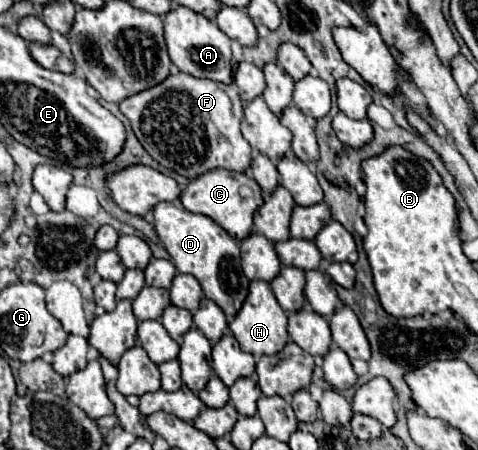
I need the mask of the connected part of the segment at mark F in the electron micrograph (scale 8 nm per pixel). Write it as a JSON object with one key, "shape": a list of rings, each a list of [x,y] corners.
{"shape":[[[170,74],[164,82],[124,98],[120,112],[130,120],[132,130],[144,150],[162,166],[186,178],[196,178],[212,168],[246,172],[252,148],[240,132],[242,102],[234,84],[208,78]]]}

